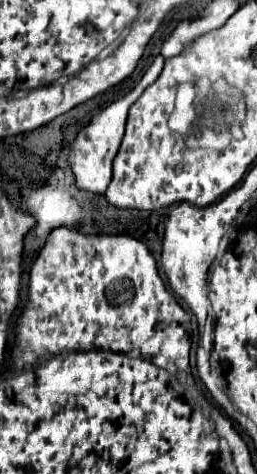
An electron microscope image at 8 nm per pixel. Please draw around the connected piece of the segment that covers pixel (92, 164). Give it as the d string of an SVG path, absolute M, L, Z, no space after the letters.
M158 55L158 57L154 59L154 63L150 65L150 69L144 73L142 81L140 81L126 97L122 97L122 99L114 101L112 105L108 105L102 113L98 113L98 115L90 121L88 127L84 127L84 129L78 133L78 137L76 137L76 141L74 141L74 149L72 149L72 151L74 151L74 157L72 157L72 171L74 171L74 175L76 175L76 185L78 185L80 189L86 189L86 191L92 191L92 193L104 193L104 191L106 191L106 187L108 187L108 183L110 183L110 179L112 179L112 161L114 161L114 157L116 157L116 153L118 153L118 149L120 149L120 141L122 141L122 137L124 137L124 127L126 127L128 109L130 109L132 103L144 93L144 89L146 89L148 85L152 85L152 83L158 79L162 67L164 67L164 57Z

